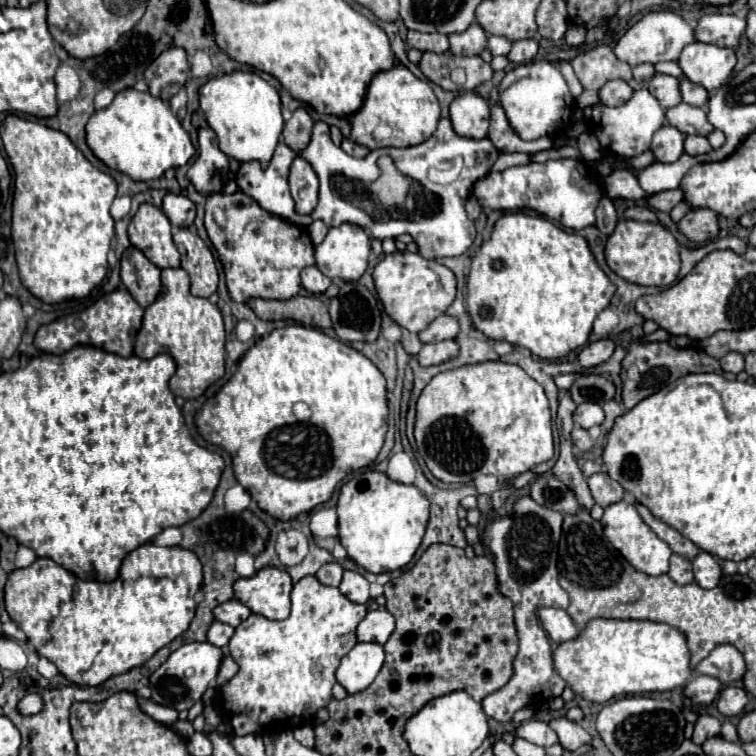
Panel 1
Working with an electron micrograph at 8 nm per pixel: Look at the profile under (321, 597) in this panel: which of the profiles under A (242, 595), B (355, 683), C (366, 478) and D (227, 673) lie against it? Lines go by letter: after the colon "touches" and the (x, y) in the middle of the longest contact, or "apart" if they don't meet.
A: touches (278, 619)
B: touches (341, 659)
C: apart
D: touches (237, 666)

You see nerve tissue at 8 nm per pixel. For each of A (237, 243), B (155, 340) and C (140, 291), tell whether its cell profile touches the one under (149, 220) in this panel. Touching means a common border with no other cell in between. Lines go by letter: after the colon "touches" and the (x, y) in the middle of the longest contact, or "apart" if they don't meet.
A: apart
B: touches (170, 267)
C: touches (146, 256)

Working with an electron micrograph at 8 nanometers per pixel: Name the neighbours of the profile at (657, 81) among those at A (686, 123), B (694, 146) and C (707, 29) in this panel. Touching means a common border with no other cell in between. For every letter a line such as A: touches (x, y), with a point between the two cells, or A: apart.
A: touches (673, 106)
B: apart
C: apart

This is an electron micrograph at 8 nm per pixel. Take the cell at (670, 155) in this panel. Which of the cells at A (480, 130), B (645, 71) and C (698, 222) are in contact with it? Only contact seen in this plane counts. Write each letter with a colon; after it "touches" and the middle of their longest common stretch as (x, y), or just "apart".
A: apart
B: apart
C: apart

